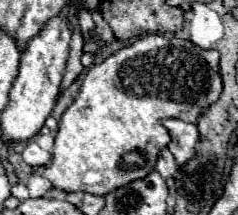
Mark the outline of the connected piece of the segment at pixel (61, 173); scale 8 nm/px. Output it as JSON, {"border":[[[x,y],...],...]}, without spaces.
{"border":[[[150,33],[116,51],[86,73],[74,103],[62,113],[52,163],[38,167],[36,173],[66,193],[86,191],[92,195],[106,195],[130,181],[146,177],[154,169],[158,153],[170,143],[170,131],[162,125],[162,119],[176,117],[186,123],[196,123],[200,113],[218,101],[222,93],[218,59],[220,53],[216,49],[200,49],[188,39],[158,33]]]}

